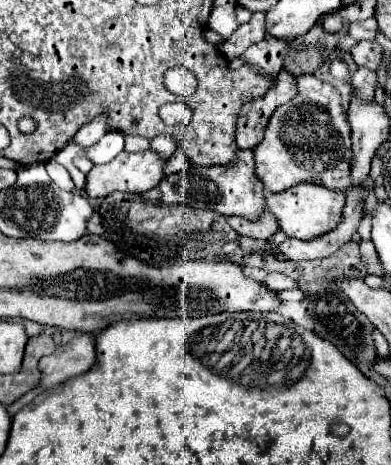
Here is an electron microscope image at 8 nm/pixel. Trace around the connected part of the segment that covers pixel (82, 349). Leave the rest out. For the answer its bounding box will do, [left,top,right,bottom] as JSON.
[41,333,95,389]

